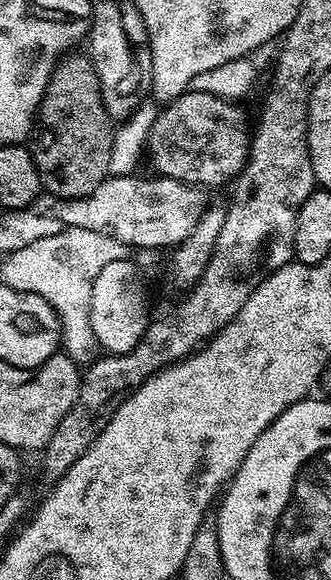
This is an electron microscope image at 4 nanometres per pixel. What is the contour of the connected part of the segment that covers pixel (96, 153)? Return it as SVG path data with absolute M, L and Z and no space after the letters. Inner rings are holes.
M75 54L64 55L50 72L43 99L37 104L39 128L33 146L42 190L62 199L85 197L110 176L109 155L115 135L90 58Z

